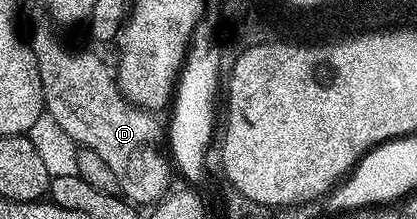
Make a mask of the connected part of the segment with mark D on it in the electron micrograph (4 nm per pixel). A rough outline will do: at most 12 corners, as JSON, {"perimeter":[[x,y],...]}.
{"perimeter":[[31,38],[45,111],[130,203],[170,190],[167,135],[110,64]]}

